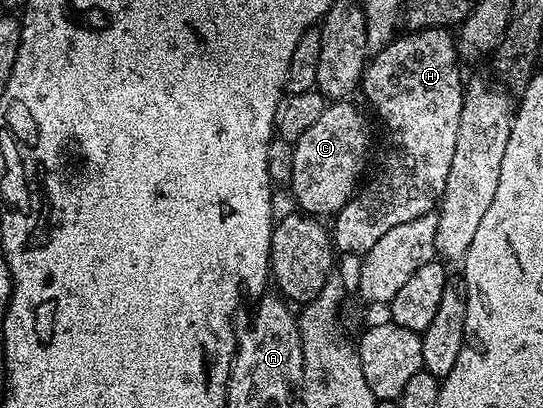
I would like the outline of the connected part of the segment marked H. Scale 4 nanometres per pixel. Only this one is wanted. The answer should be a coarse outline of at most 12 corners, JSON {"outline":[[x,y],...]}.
{"outline":[[447,28],[369,60],[392,142],[330,232],[363,255],[437,208],[465,82]]}

